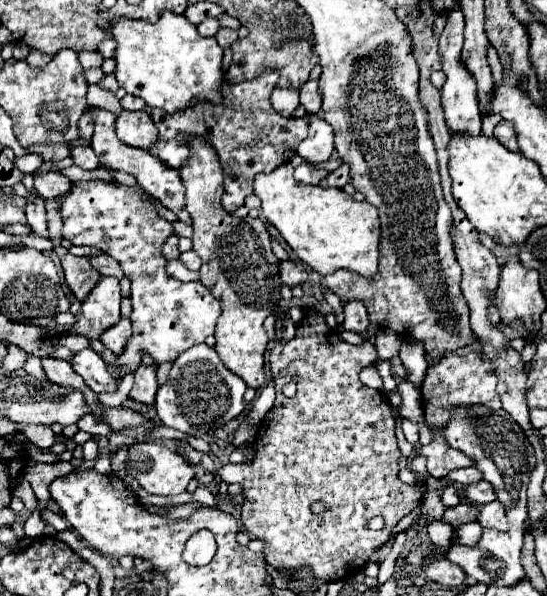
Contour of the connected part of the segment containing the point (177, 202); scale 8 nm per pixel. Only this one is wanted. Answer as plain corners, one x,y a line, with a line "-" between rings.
87,107
85,113
91,115
91,119
93,119
93,141
91,141
91,147
93,147
95,155
97,155
97,159
103,165
109,165
115,171
125,171
125,173
135,175
135,179
139,181
139,185
147,193
151,193
155,199
159,199
183,223
191,225
189,213
185,211
185,189
183,189
179,173
169,169
169,167
165,167
163,163
159,163
159,159
153,157
149,151
139,151
137,147
127,147
125,143
119,143
119,139
115,135
115,115
111,111
103,111
101,107

